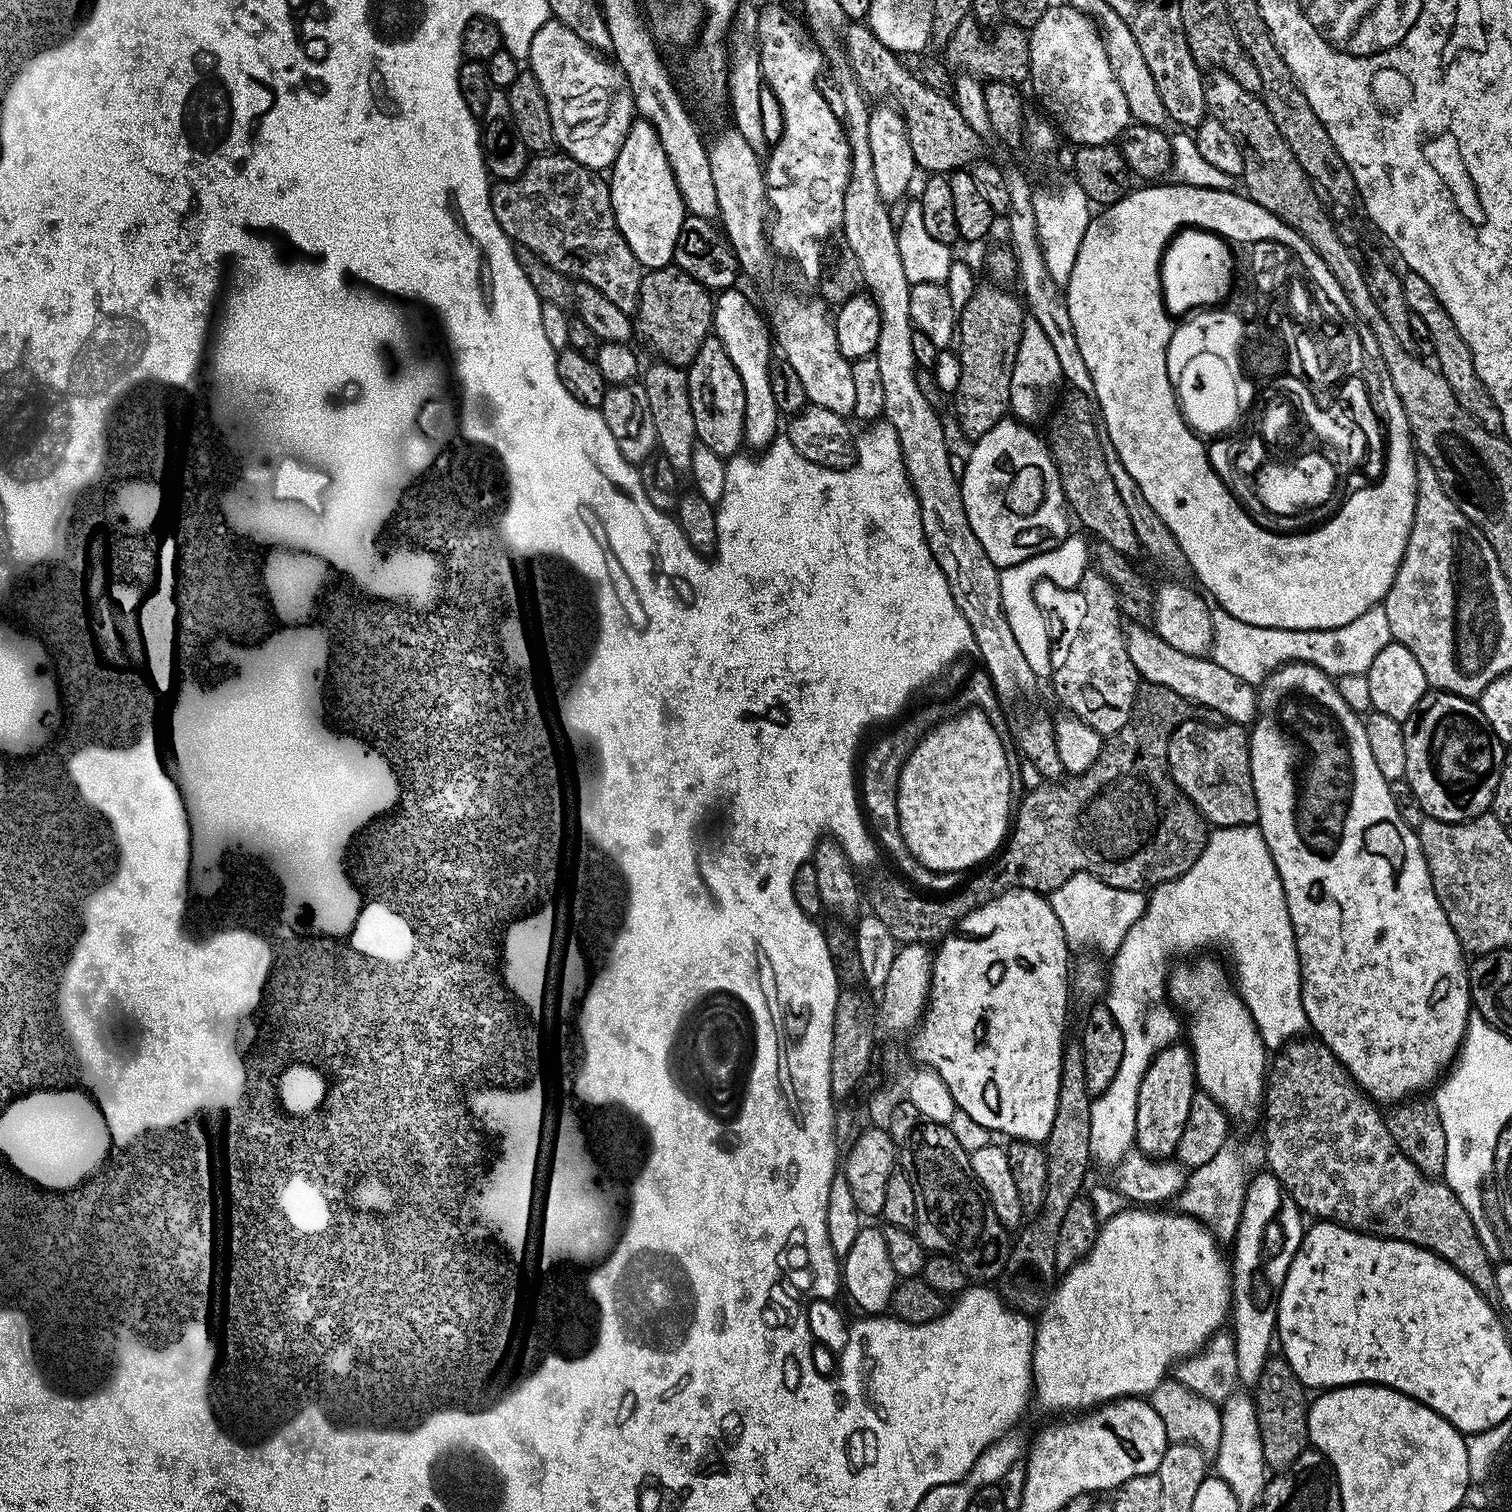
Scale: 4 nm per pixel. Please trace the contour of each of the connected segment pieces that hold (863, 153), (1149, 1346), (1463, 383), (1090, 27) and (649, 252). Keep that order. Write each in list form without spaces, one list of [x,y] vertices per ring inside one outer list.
[[[841,66],[836,72],[836,96],[840,99],[838,108],[842,113],[844,133],[850,142],[850,182],[846,186],[844,199],[842,240],[857,255],[864,275],[864,288],[880,311],[880,333],[874,355],[886,394],[883,419],[894,426],[898,434],[906,474],[918,498],[922,530],[926,534],[930,554],[934,554],[942,574],[946,574],[950,594],[972,631],[975,655],[980,655],[979,663],[992,679],[997,698],[1004,706],[1010,706],[1020,696],[1030,695],[1038,684],[1038,678],[1034,670],[1030,670],[1030,662],[1026,662],[1026,654],[1022,654],[1022,646],[1018,646],[1014,630],[1004,613],[1001,569],[990,562],[990,554],[982,550],[982,542],[978,542],[974,530],[970,530],[970,518],[966,518],[960,482],[950,470],[953,457],[948,453],[944,424],[936,413],[939,411],[922,398],[915,382],[918,367],[911,345],[914,329],[910,318],[910,283],[903,270],[902,258],[899,257],[897,229],[889,216],[889,205],[881,200],[878,182],[874,182],[868,125],[870,104],[860,91],[860,84],[851,68],[847,66]]]
[[[1128,1206],[1128,1209],[1125,1212],[1120,1212],[1117,1216],[1112,1216],[1108,1221],[1101,1223],[1099,1225],[1098,1231],[1096,1233],[1096,1241],[1092,1244],[1092,1249],[1085,1254],[1084,1259],[1078,1261],[1078,1263],[1067,1269],[1055,1281],[1054,1287],[1047,1293],[1044,1306],[1040,1309],[1038,1313],[1038,1319],[1035,1321],[1034,1329],[1036,1331],[1036,1337],[1034,1338],[1034,1346],[1032,1347],[1032,1379],[1034,1381],[1034,1400],[1041,1404],[1044,1408],[1049,1408],[1050,1411],[1056,1412],[1061,1408],[1062,1411],[1068,1412],[1064,1414],[1076,1414],[1081,1410],[1091,1410],[1101,1404],[1106,1404],[1114,1400],[1119,1400],[1121,1398],[1144,1398],[1151,1394],[1169,1375],[1170,1369],[1179,1364],[1180,1361],[1187,1359],[1189,1356],[1195,1355],[1199,1352],[1208,1340],[1211,1339],[1213,1335],[1221,1331],[1225,1327],[1226,1321],[1230,1316],[1230,1309],[1232,1306],[1232,1274],[1230,1271],[1229,1261],[1226,1259],[1225,1253],[1224,1256],[1220,1253],[1221,1245],[1218,1243],[1215,1236],[1200,1223],[1199,1220],[1196,1220],[1192,1216],[1186,1216],[1181,1214],[1179,1211],[1171,1210],[1172,1212],[1160,1212],[1164,1210],[1149,1210],[1144,1206]]]
[[[1405,271],[1402,279],[1406,294],[1406,306],[1412,311],[1412,314],[1421,317],[1423,324],[1427,325],[1427,329],[1430,330],[1430,341],[1434,342],[1435,367],[1442,374],[1442,378],[1446,378],[1446,382],[1450,382],[1450,390],[1454,390],[1454,398],[1458,398],[1462,410],[1466,410],[1466,414],[1470,414],[1470,418],[1474,418],[1474,422],[1478,422],[1478,426],[1497,434],[1503,433],[1502,414],[1498,410],[1490,390],[1486,390],[1482,378],[1478,378],[1472,351],[1470,346],[1466,346],[1462,334],[1458,334],[1458,326],[1454,326],[1454,318],[1450,318],[1450,314],[1446,314],[1446,306],[1442,306],[1442,302],[1438,302],[1434,290],[1430,290],[1430,286],[1419,274]]]
[[[1060,2],[1057,8],[1056,5],[1049,6],[1046,14],[1042,14],[1042,18],[1038,18],[1036,25],[1028,32],[1028,49],[1030,85],[1036,91],[1037,98],[1044,103],[1045,110],[1052,112],[1051,119],[1058,125],[1059,131],[1064,131],[1076,146],[1119,141],[1122,130],[1128,127],[1132,115],[1128,109],[1126,94],[1118,84],[1114,70],[1110,70],[1110,58],[1104,49],[1096,22],[1081,14],[1077,8],[1069,7],[1066,2]]]
[[[643,118],[632,121],[630,130],[622,142],[622,150],[618,150],[618,158],[611,166],[610,187],[618,230],[622,230],[630,250],[634,250],[634,258],[638,258],[641,268],[647,270],[669,267],[673,263],[674,246],[678,242],[678,230],[682,230],[686,209],[682,194],[678,190],[678,182],[670,170],[666,150],[662,150],[662,142],[650,121]]]

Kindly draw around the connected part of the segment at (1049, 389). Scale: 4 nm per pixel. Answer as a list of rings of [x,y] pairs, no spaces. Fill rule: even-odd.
[[[1025,315],[1023,322],[1022,339],[1019,342],[1017,357],[1015,358],[1014,373],[1010,382],[1009,411],[1011,415],[1030,426],[1051,413],[1052,408],[1061,393],[1064,379],[1061,374],[1058,357],[1050,338],[1043,333],[1042,326],[1033,316]],[[1060,386],[1062,387],[1060,388]]]

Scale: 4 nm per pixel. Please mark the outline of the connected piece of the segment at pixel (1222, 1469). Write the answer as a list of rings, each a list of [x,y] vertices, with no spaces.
[[[1236,1390],[1219,1409],[1221,1418],[1221,1441],[1214,1457],[1215,1475],[1224,1479],[1234,1492],[1241,1509],[1252,1510],[1260,1503],[1266,1483],[1266,1465],[1262,1454],[1260,1431],[1256,1421],[1256,1405],[1244,1390]]]

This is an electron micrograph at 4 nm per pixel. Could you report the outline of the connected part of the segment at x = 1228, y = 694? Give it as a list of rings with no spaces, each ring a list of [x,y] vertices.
[[[1128,622],[1123,625],[1123,630],[1126,654],[1130,654],[1141,681],[1174,690],[1193,704],[1208,708],[1209,713],[1225,716],[1222,718],[1233,724],[1248,726],[1255,721],[1258,692],[1253,685],[1234,678],[1230,670],[1222,670],[1222,666],[1215,664],[1207,655],[1191,656],[1182,654],[1182,650],[1174,650],[1174,646],[1170,646],[1170,642],[1163,640],[1151,627]]]

